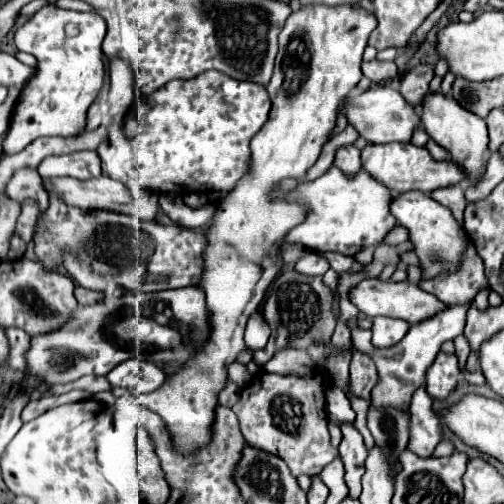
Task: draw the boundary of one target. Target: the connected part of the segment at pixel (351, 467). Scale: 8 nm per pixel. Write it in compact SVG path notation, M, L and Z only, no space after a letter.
M354 423L340 425L340 429L342 429L342 443L338 451L346 469L344 479L346 479L346 485L350 487L350 497L358 497L360 477L364 475L364 461L368 457L368 449L364 445L360 431L354 427Z

